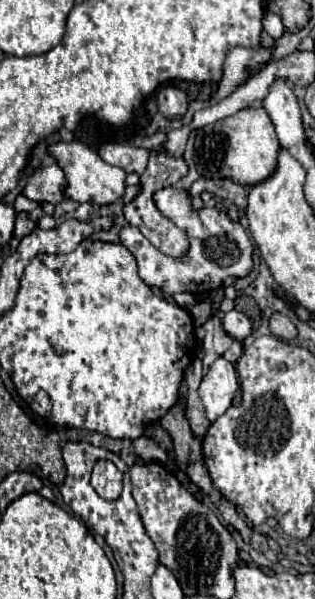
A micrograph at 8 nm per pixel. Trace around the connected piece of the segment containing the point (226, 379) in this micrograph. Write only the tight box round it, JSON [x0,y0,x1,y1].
[199,357,239,423]

